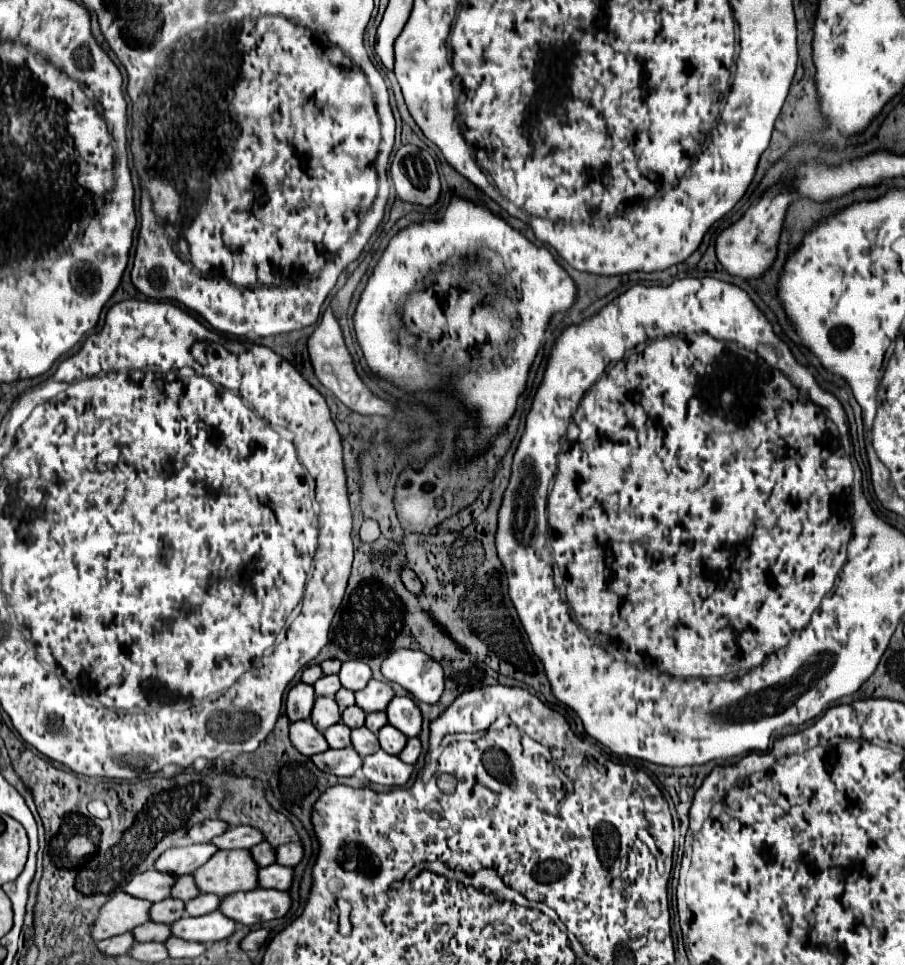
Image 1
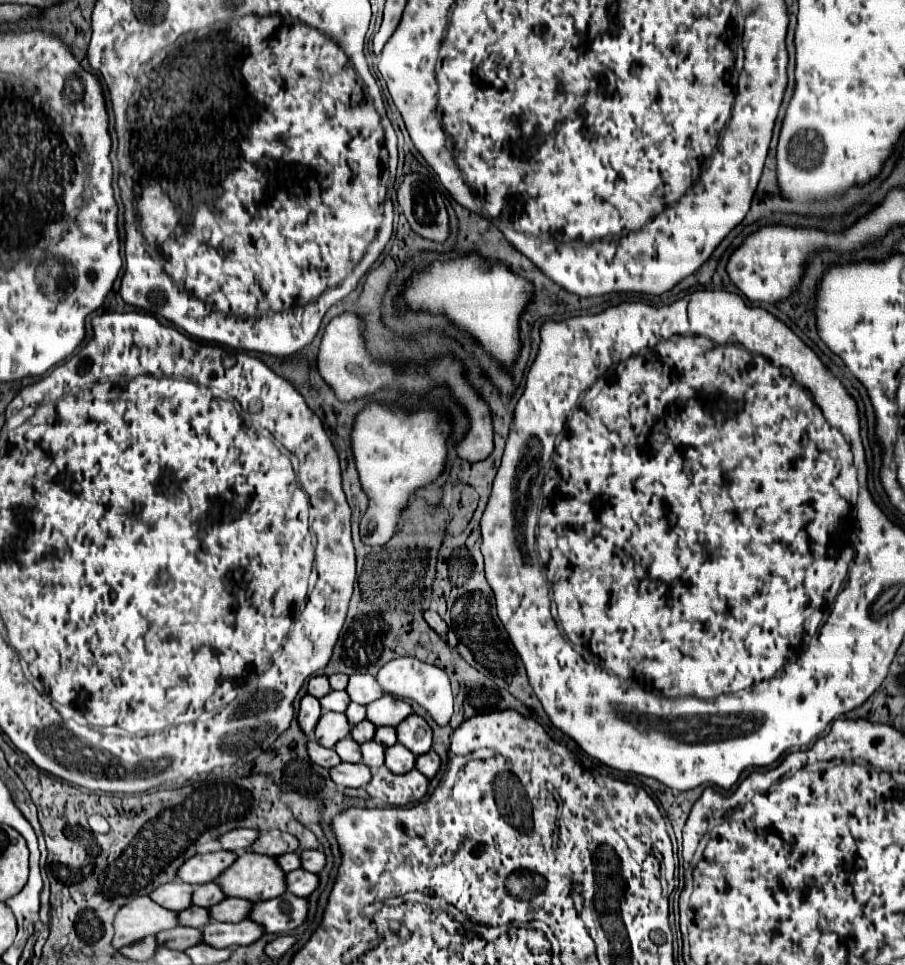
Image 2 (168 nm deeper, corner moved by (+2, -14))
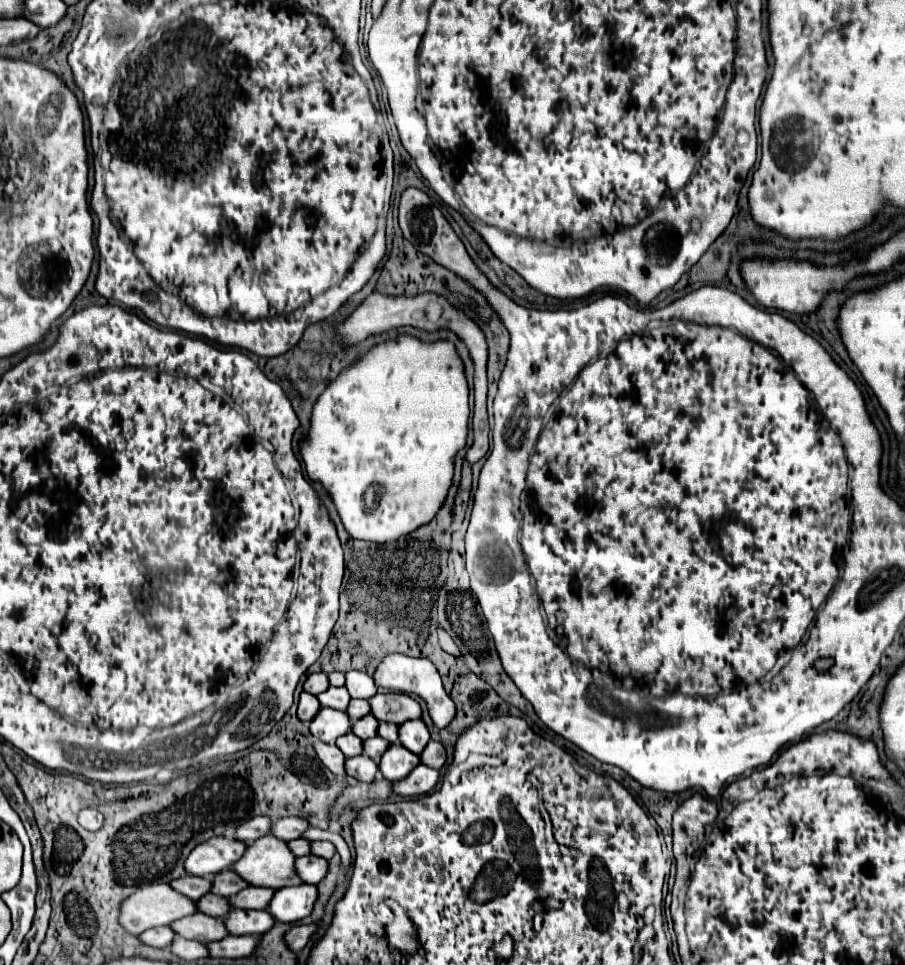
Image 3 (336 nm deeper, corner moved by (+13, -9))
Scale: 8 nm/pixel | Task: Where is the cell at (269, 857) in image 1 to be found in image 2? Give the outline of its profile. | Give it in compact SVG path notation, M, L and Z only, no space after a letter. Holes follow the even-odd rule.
M297 852L281 854L281 856L277 856L277 862L279 862L281 870L285 870L285 872L291 872L291 870L299 868L299 854L297 854Z

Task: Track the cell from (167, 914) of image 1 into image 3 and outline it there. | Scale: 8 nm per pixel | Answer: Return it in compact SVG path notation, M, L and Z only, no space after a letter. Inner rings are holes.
M208 893L202 899L198 899L198 909L200 913L212 915L212 917L226 917L226 913L230 913L232 907L228 897L216 897L214 893Z

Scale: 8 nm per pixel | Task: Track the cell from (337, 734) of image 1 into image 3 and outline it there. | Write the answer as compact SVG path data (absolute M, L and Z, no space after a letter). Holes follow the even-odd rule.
M346 733L346 735L342 735L338 741L336 741L336 745L342 749L342 753L346 755L346 757L356 757L356 755L360 755L364 749L362 749L362 739L360 737L356 737L354 733Z

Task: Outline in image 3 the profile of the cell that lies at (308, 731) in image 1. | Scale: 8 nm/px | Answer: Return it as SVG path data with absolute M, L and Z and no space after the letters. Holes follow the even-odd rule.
M316 741L314 743L314 749L320 757L320 761L336 775L342 775L348 779L346 771L344 771L344 761L346 761L346 755L342 755L342 751L336 747L336 745L328 745L324 741Z

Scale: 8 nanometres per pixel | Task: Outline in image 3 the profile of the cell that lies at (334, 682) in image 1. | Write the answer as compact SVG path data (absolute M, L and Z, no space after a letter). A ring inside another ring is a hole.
M328 687L324 693L318 695L318 699L324 707L332 707L340 711L346 711L346 705L350 703L350 695L346 687Z

